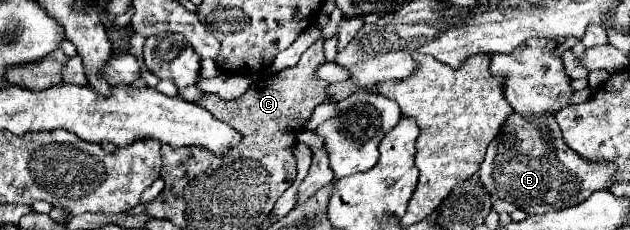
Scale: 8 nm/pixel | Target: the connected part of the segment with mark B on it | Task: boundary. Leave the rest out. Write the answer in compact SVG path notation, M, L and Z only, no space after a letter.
M509 114L509 118L503 122L501 132L497 138L487 146L485 160L479 168L479 178L485 188L489 188L493 200L501 198L517 208L525 210L527 214L545 214L557 208L571 208L573 204L581 204L587 200L595 190L605 190L611 186L611 174L613 164L609 162L597 162L589 164L587 160L581 160L577 152L573 152L561 136L561 130L557 126L557 120L553 116L523 116L523 114Z

